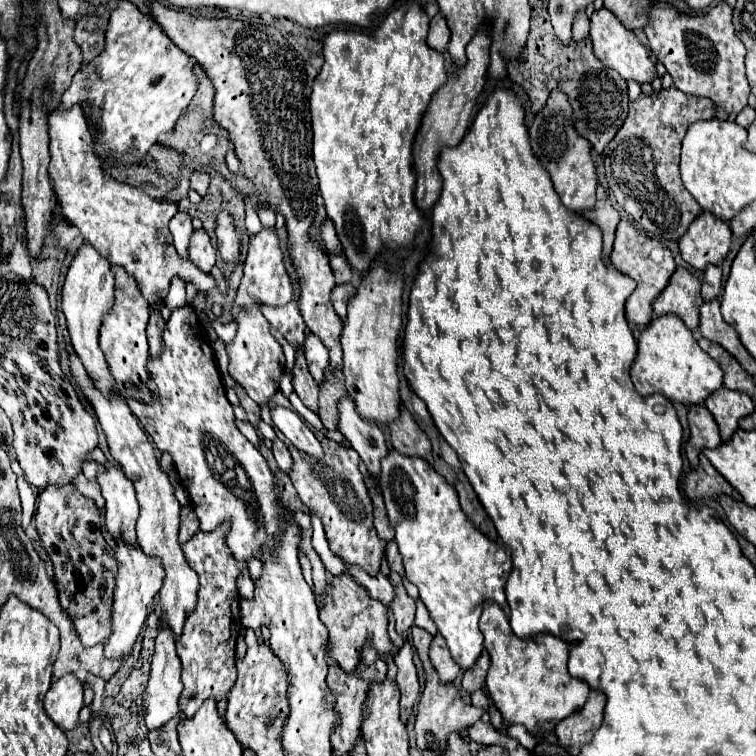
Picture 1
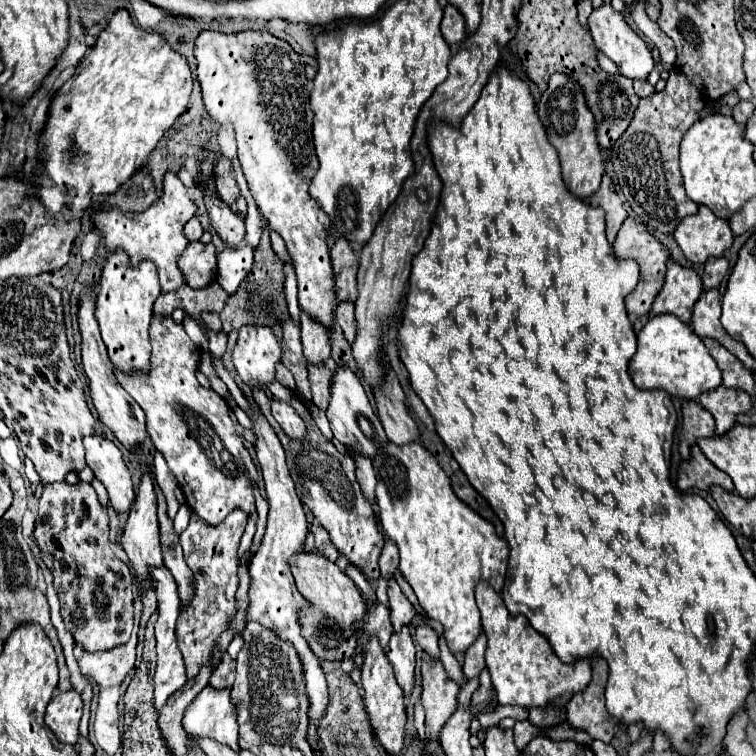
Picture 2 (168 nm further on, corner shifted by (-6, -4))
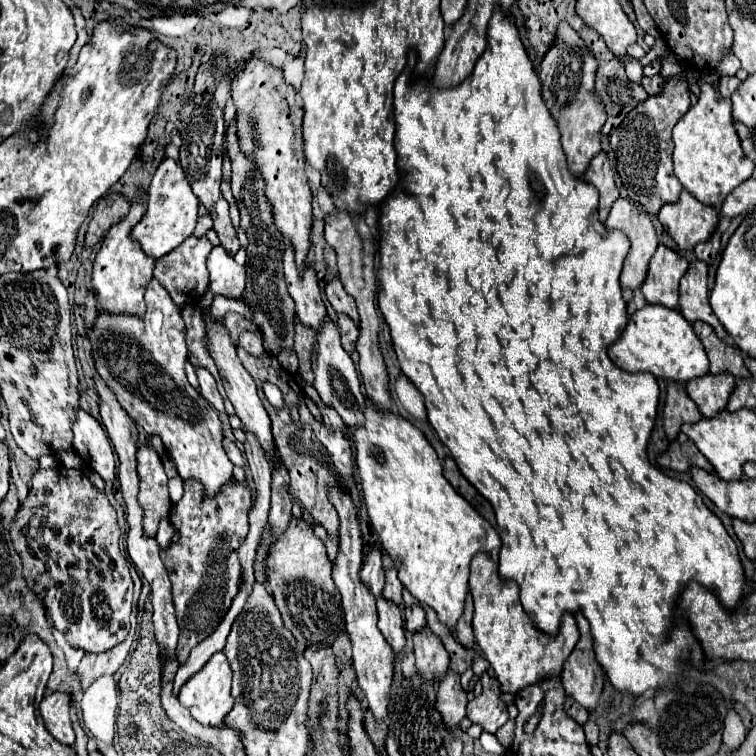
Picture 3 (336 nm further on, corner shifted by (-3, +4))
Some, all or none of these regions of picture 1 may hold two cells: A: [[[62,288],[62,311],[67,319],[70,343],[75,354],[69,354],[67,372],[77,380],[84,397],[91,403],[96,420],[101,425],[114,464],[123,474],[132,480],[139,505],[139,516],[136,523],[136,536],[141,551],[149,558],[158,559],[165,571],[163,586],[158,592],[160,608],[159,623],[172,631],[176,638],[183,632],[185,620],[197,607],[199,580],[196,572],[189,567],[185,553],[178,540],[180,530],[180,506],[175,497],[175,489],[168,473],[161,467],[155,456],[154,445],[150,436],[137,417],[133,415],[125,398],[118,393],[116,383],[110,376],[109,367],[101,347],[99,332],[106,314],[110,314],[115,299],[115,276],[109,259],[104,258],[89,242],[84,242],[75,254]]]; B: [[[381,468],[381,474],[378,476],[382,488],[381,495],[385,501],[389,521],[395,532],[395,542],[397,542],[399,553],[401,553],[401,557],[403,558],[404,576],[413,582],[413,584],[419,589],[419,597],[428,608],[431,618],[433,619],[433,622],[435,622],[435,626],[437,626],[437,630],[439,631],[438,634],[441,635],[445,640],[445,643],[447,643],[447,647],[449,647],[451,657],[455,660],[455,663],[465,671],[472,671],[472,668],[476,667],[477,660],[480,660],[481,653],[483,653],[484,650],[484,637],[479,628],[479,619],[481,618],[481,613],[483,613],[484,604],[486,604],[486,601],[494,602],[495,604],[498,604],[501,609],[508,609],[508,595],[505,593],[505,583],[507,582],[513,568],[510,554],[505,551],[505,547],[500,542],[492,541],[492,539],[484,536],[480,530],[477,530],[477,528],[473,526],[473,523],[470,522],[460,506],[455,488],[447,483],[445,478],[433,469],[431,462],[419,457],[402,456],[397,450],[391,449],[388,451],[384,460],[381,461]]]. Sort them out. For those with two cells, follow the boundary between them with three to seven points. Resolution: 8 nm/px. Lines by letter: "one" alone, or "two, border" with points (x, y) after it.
A: two, border (75, 352), (83, 363), (88, 375), (105, 395), (107, 396), (114, 390), (116, 391)
B: one

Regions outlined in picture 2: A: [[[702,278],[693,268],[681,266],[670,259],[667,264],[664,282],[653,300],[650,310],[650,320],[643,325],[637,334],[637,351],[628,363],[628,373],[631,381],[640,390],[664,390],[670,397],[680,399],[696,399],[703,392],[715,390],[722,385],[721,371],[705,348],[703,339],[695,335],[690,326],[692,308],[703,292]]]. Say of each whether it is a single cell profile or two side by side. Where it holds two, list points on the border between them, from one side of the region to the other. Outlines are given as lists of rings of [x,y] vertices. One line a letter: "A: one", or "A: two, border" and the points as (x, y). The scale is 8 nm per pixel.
A: two, border (650, 316), (652, 314), (670, 313), (689, 324)

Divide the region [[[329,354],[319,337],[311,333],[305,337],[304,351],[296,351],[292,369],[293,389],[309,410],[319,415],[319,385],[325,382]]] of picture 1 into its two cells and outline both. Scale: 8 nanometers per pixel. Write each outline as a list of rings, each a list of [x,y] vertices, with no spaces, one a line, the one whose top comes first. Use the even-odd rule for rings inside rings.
[[[311,333],[304,340],[304,355],[309,372],[317,385],[325,382],[325,370],[329,367],[329,354],[319,337]]]
[[[296,351],[294,366],[292,369],[293,389],[297,393],[297,396],[301,398],[301,402],[303,402],[309,410],[319,415],[319,385],[317,385],[317,382],[315,382],[309,372],[304,351]]]

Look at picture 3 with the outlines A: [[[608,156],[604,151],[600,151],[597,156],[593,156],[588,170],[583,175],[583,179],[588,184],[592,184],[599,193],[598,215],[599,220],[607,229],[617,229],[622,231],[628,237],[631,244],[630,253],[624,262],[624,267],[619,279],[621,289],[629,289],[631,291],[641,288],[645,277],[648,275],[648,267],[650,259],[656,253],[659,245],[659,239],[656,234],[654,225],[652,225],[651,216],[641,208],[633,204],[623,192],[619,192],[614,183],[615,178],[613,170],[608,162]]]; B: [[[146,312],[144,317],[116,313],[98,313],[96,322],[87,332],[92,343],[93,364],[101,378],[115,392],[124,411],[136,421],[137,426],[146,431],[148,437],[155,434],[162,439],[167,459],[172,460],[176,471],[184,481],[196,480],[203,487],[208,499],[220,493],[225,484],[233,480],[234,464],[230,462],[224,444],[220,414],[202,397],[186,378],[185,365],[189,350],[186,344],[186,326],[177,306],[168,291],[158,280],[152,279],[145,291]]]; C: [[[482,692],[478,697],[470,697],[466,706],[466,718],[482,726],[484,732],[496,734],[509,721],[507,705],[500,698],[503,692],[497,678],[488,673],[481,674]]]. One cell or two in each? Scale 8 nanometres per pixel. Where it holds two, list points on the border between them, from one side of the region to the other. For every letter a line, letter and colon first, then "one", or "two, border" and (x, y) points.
A: two, border (623, 195), (613, 203), (607, 217), (602, 222)
B: one
C: one

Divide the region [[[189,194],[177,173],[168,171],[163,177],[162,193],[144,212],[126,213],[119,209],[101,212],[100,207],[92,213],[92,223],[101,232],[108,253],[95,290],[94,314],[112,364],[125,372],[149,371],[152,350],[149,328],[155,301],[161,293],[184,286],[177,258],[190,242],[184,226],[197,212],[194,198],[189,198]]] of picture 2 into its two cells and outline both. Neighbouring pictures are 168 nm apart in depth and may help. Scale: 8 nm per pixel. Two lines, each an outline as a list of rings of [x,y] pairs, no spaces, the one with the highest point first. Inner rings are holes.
[[[168,171],[163,177],[162,193],[144,212],[126,213],[119,209],[104,209],[105,212],[101,212],[103,208],[100,207],[92,213],[92,223],[101,232],[107,253],[115,249],[124,250],[131,265],[137,265],[143,260],[154,262],[162,293],[172,292],[184,286],[183,274],[177,268],[177,258],[190,242],[184,232],[184,226],[197,212],[194,198],[189,198],[189,194],[190,190],[179,180],[177,173]]]
[[[115,249],[105,258],[95,293],[94,314],[99,325],[100,336],[114,367],[131,373],[149,371],[152,350],[149,328],[154,315],[155,301],[162,293],[155,263],[143,260],[137,265],[131,265],[127,253]]]

